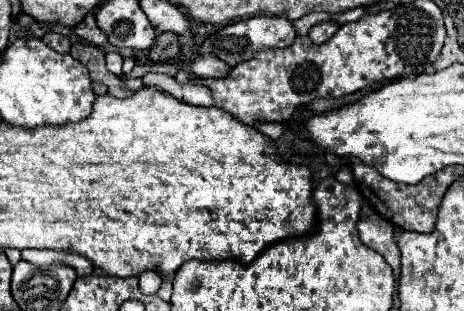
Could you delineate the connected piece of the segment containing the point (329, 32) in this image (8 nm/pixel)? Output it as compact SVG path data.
M330 20L330 22L320 22L320 24L316 24L312 30L310 30L310 38L318 44L318 42L324 42L324 40L328 40L330 36L334 36L334 32L340 28L340 24L336 24L334 20Z

